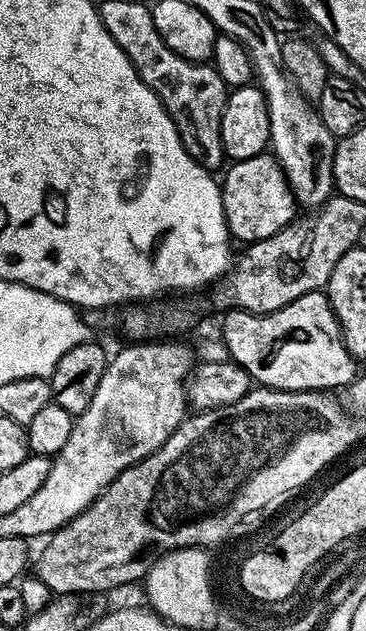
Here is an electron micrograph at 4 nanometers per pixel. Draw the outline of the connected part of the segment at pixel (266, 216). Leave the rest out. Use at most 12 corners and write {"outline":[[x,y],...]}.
{"outline":[[274,155],[237,160],[221,176],[225,222],[255,244],[296,219]]}

